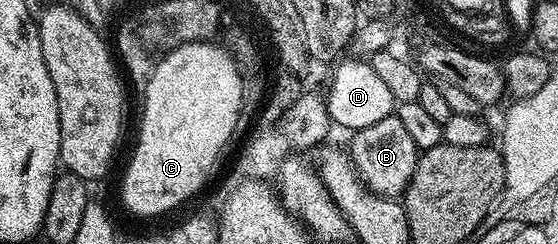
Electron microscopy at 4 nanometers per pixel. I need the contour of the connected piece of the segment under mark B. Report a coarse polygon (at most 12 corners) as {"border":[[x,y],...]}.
{"border":[[395,113],[351,132],[360,180],[403,196],[418,148]]}

